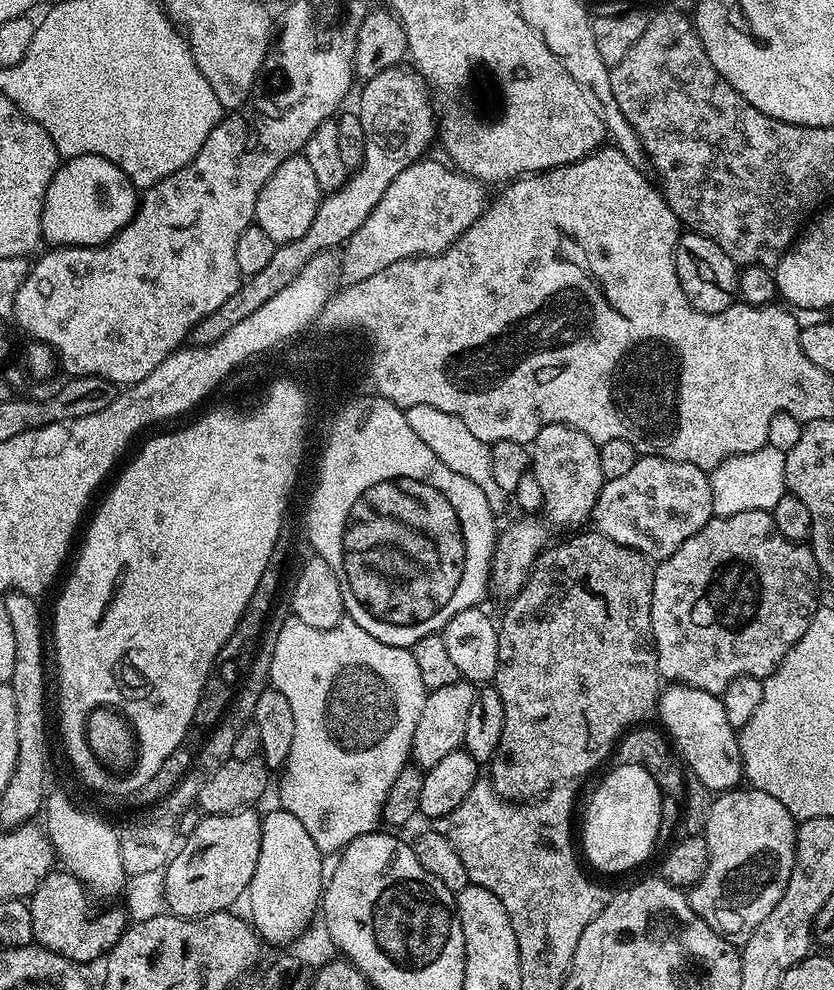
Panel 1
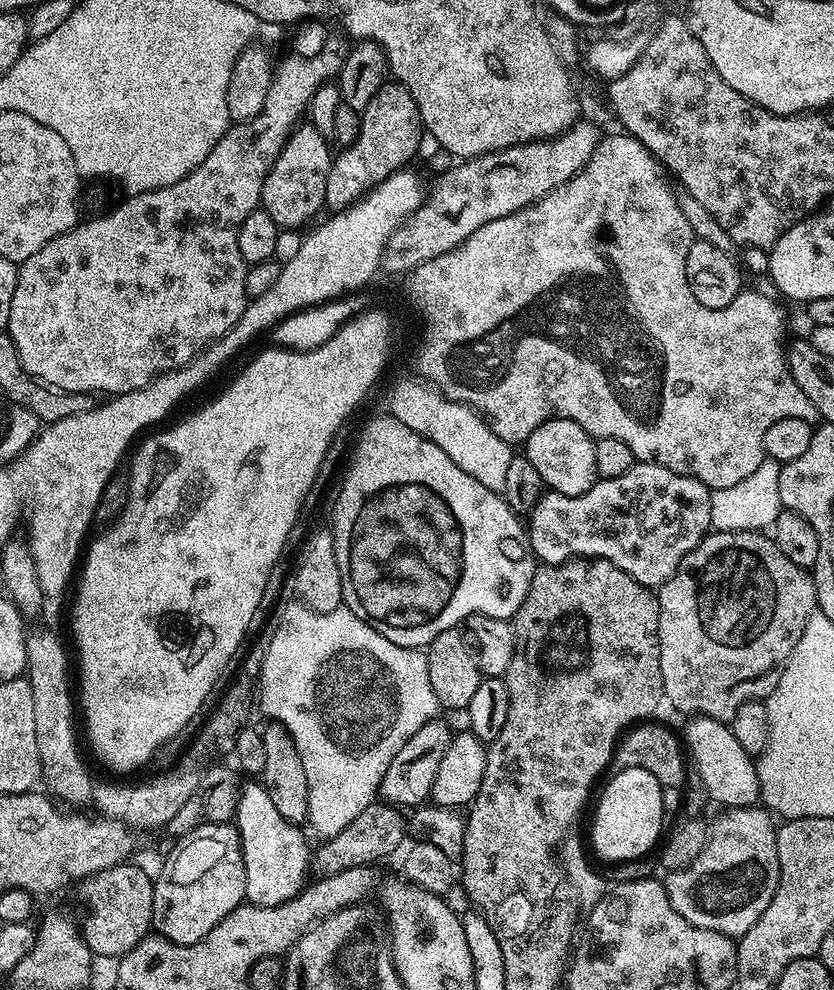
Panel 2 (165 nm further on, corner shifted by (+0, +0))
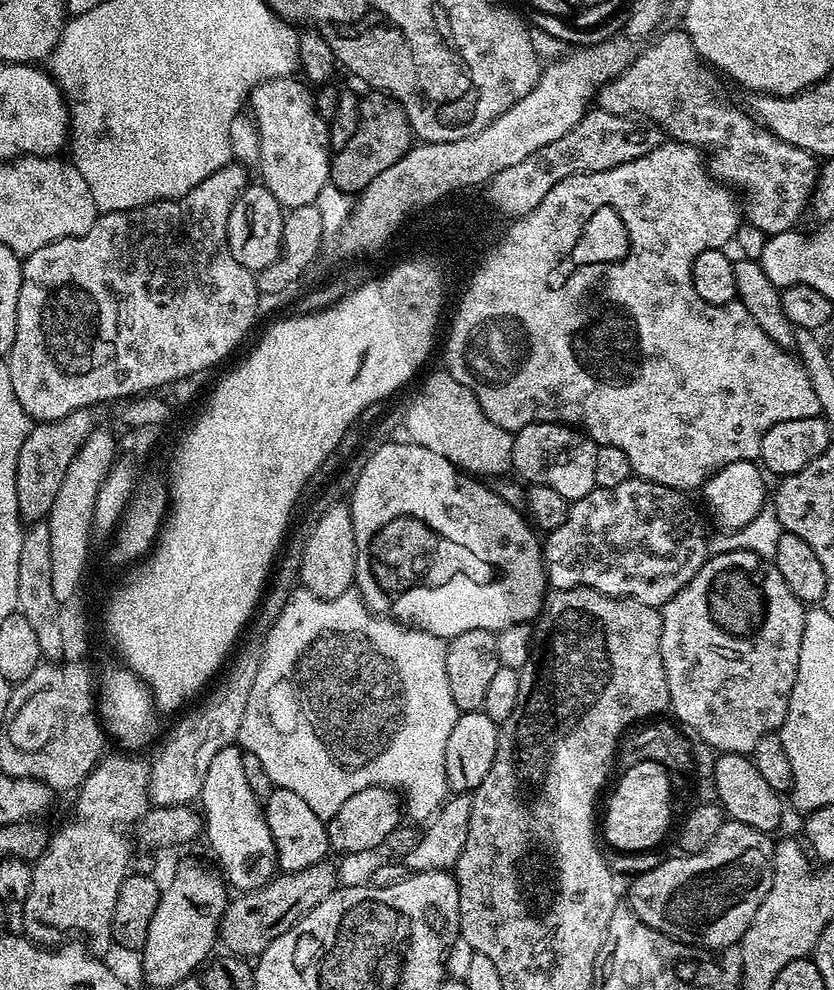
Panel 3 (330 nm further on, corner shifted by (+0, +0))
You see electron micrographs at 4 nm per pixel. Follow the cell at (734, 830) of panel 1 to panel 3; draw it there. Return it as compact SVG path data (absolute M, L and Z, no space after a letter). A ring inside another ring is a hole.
M731 818L714 834L714 842L701 852L675 854L661 859L654 870L635 877L628 892L627 907L639 920L663 936L671 936L693 949L727 950L739 945L752 925L762 898L772 885L774 840L767 832L754 830Z

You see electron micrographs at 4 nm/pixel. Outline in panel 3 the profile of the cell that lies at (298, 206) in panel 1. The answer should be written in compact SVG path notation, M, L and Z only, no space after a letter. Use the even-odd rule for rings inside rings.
M295 75L267 80L252 91L251 115L260 131L259 179L278 198L280 207L289 210L315 204L322 188L330 183L332 161L328 139L329 121L320 116L314 92Z

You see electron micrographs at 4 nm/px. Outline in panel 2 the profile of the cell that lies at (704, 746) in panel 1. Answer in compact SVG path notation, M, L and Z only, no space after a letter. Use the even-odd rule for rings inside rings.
M697 716L689 719L688 729L682 732L682 740L686 745L687 755L691 763L702 774L702 782L706 786L709 797L716 800L725 809L751 808L760 800L760 787L756 773L756 760L734 738L731 727L723 720L715 720L709 716Z

